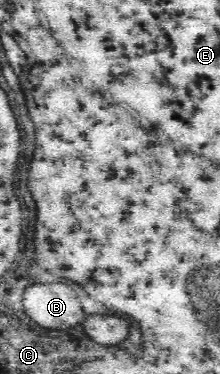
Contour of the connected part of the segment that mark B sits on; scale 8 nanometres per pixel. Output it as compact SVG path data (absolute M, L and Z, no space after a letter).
M35 284L25 290L25 312L45 328L71 328L86 319L77 293L68 284Z

